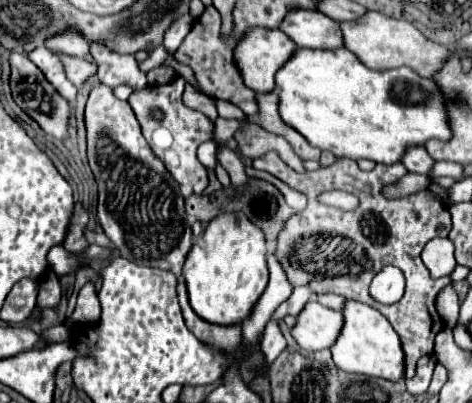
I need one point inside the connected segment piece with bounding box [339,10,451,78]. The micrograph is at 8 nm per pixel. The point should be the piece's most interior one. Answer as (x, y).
(380, 42)

